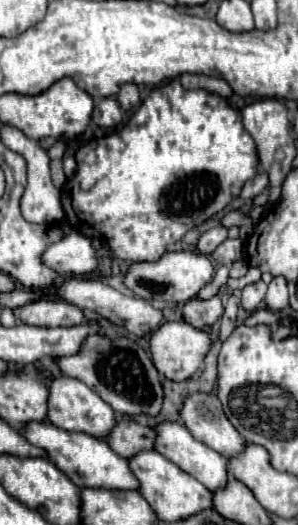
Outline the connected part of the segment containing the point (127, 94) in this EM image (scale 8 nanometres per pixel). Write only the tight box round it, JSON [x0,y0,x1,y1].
[118,83,140,111]

